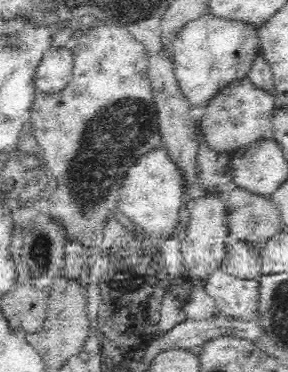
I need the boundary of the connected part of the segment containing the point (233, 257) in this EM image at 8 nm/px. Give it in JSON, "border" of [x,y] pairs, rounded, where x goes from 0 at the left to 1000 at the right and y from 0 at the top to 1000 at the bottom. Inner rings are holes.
{"border":[[[799,632],[785,640],[781,667],[788,683],[774,718],[778,731],[823,747],[903,753],[913,737],[906,683],[896,667]]]}

